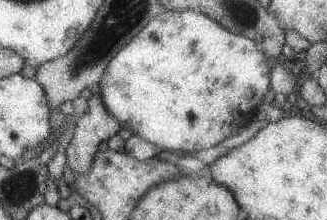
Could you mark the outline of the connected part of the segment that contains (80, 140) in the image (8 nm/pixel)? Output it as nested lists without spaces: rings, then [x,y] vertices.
[[[96,87],[94,95],[88,100],[88,111],[79,118],[75,134],[66,146],[66,166],[75,177],[85,177],[96,158],[99,144],[118,134],[122,126],[105,108]]]

